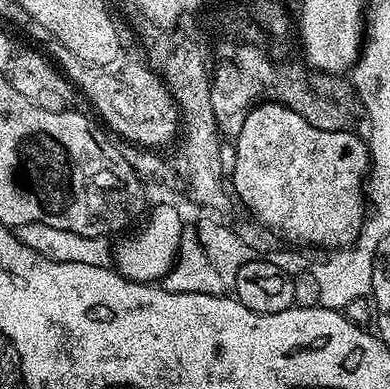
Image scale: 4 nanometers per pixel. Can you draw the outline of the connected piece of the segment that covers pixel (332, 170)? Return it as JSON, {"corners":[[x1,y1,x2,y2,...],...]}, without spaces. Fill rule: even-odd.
{"corners":[[265,101,257,103,253,107,242,125,242,133,234,136,234,143,236,143,236,153,234,152,233,169,230,174,230,187,235,198,237,195,244,202,242,203,243,210,253,210,254,213,258,213,262,221,271,223,272,227,276,227,276,231,280,231,289,238,311,240,319,244,332,244,343,242,352,236,354,227,360,223,360,204,366,200,366,172,370,167,370,162,368,163,370,148,363,138,359,139,352,131,314,129,314,125,310,125,310,121,306,121,306,117,298,117,298,113,294,113,294,109,284,106,283,103]]}

